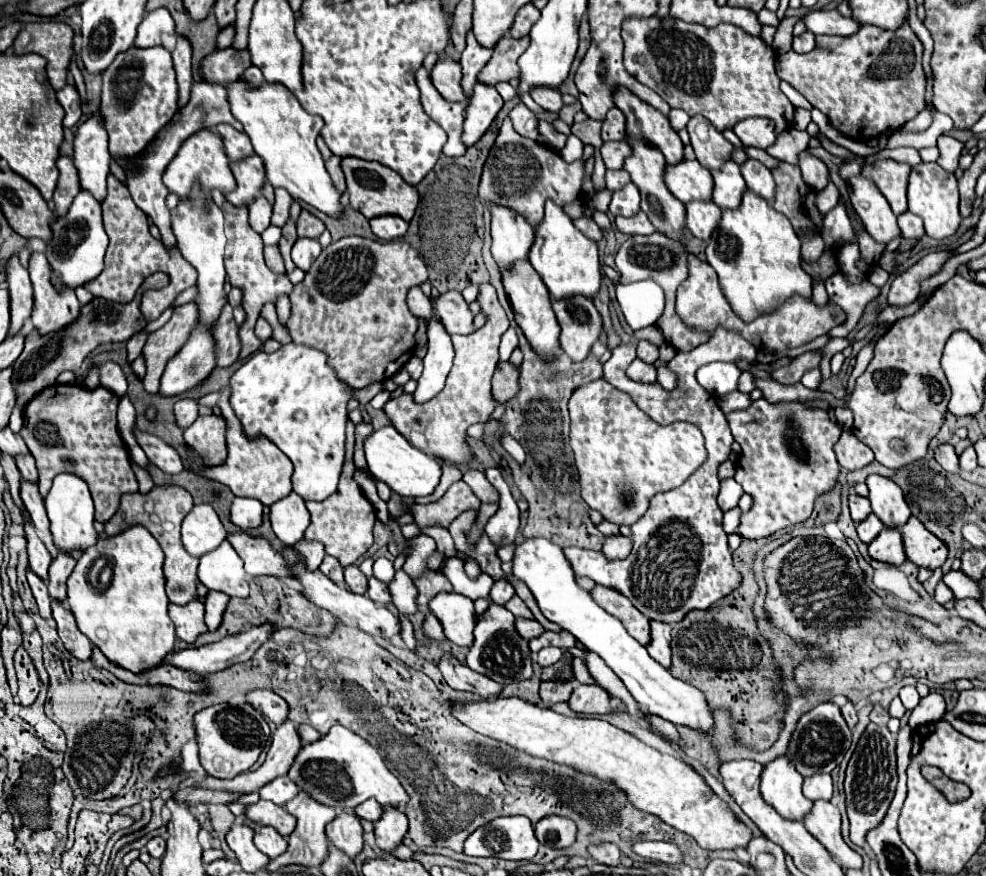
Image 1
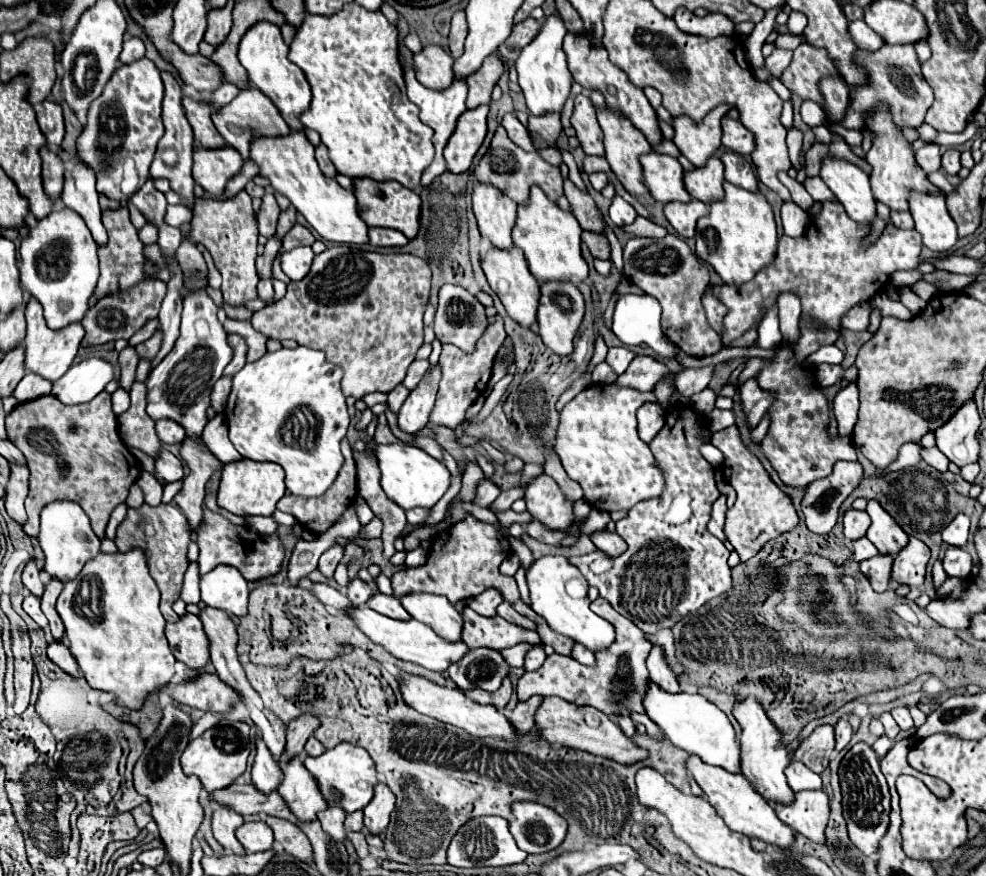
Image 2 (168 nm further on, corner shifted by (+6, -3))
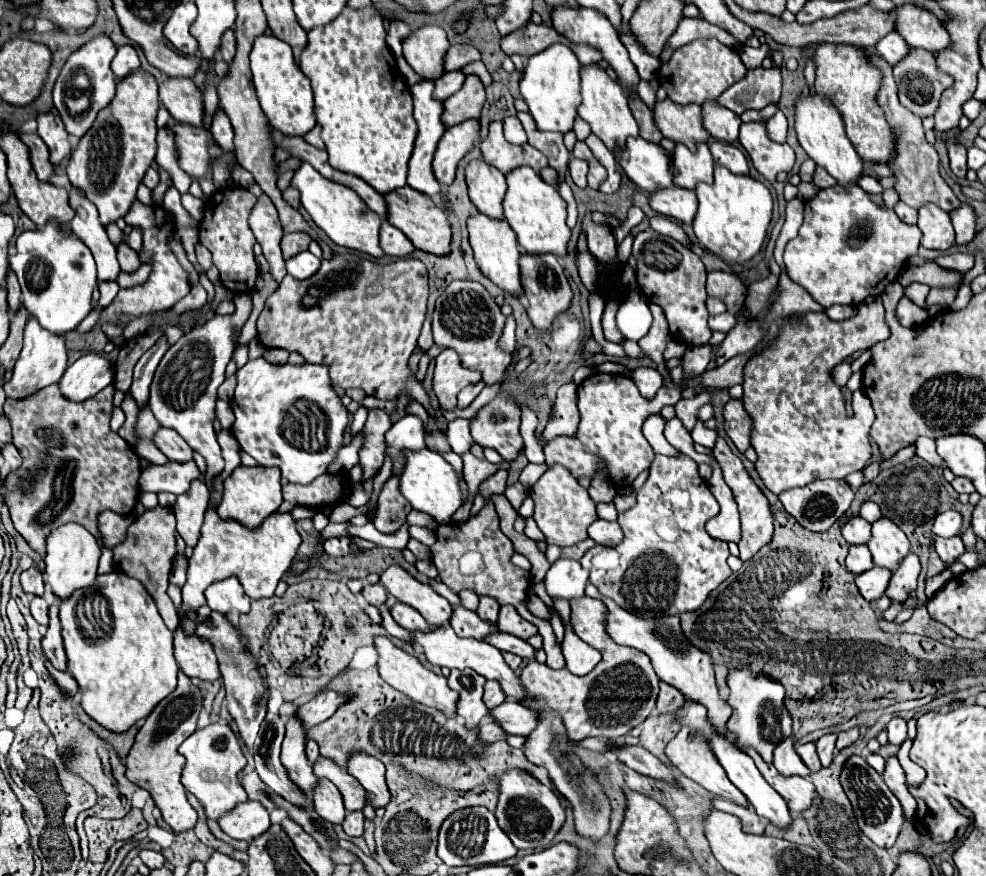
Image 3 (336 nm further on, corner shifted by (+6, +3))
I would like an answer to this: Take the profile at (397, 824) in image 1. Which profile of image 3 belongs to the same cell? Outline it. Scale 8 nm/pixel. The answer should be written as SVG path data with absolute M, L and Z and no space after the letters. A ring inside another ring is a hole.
M353 752L347 762L347 772L365 788L367 800L375 808L389 804L389 788L385 782L385 766L381 764L381 760L365 752Z

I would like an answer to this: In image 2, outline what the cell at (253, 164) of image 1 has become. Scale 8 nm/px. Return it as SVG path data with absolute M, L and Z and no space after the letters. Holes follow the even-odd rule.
M225 146L221 150L199 148L193 154L193 178L213 196L223 196L227 182L241 172L245 160L237 150Z

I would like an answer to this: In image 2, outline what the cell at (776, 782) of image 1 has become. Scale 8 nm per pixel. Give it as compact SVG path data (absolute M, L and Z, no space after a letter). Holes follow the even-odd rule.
M745 698L743 702L739 702L733 710L737 722L743 728L743 734L739 738L741 742L741 770L747 776L747 780L753 784L753 788L771 804L793 804L793 790L787 784L787 776L785 776L785 768L789 766L791 758L789 752L785 750L785 746L779 742L781 734L779 730L773 726L773 722L769 722L765 710L761 708L761 704L755 698Z

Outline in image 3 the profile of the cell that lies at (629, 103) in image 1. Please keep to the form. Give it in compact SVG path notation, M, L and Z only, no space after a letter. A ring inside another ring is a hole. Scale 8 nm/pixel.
M555 6L555 8L551 10L551 20L553 20L553 28L555 28L559 34L563 34L567 40L571 40L571 42L575 42L575 44L589 44L589 46L593 46L593 48L599 48L601 54L603 54L603 58L605 58L605 60L613 66L613 70L617 72L619 84L621 84L625 90L633 92L633 90L637 88L637 84L639 84L639 74L637 74L633 62L629 60L627 48L621 44L619 34L617 34L617 30L613 28L613 24L611 24L609 20L605 20L605 16L603 16L601 12L597 12L597 10L593 10L593 8L583 8L583 6L577 6L577 8L575 8L575 6Z

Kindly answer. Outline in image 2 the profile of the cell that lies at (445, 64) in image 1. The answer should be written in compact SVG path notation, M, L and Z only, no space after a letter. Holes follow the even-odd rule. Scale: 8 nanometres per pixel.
M425 46L419 54L413 56L417 80L423 86L433 90L445 90L451 86L453 74L453 58L441 46Z

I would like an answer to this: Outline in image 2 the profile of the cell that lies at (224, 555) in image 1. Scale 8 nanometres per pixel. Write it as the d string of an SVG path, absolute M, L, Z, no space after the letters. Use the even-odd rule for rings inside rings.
M219 564L209 574L199 576L201 600L207 606L227 610L229 614L247 614L247 582L235 566Z

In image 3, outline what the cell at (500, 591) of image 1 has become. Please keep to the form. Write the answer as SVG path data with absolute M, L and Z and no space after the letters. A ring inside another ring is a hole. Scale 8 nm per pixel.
M481 596L481 604L477 608L477 616L489 624L495 624L497 620L497 612L499 612L499 604L497 600L493 598L487 598L487 596Z

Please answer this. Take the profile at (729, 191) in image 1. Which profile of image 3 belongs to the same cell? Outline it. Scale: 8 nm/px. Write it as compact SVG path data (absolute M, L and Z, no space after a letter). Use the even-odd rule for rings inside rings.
M675 142L675 150L671 154L671 162L673 162L673 184L693 190L699 182L713 182L713 168L715 162L709 156L709 148L705 142L697 144L697 150L691 152L685 144Z

